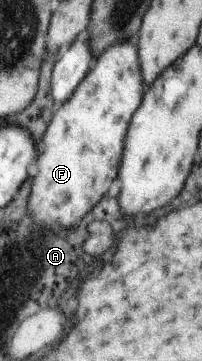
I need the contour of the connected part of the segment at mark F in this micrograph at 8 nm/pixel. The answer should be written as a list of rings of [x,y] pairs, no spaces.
[[[123,41],[123,43],[115,43],[115,45],[111,45],[110,48],[105,49],[99,57],[97,57],[97,61],[95,63],[92,62],[92,65],[87,70],[87,73],[79,80],[77,87],[73,89],[73,93],[65,99],[65,101],[56,106],[55,110],[52,113],[52,117],[48,122],[47,129],[43,132],[42,138],[40,139],[40,154],[39,159],[36,161],[35,171],[32,173],[33,181],[31,183],[29,197],[27,198],[27,213],[29,213],[29,217],[33,219],[33,223],[37,223],[37,225],[41,225],[41,227],[47,227],[47,229],[51,229],[51,231],[61,231],[61,229],[69,229],[69,227],[73,227],[73,225],[77,225],[79,221],[81,221],[81,217],[83,215],[89,213],[89,209],[91,207],[95,207],[97,205],[97,201],[105,195],[105,191],[109,189],[109,185],[111,185],[111,181],[115,179],[115,173],[117,171],[117,165],[119,165],[119,157],[121,157],[121,145],[123,145],[123,137],[125,137],[125,129],[129,129],[127,127],[127,121],[129,121],[129,117],[131,117],[131,113],[135,112],[137,109],[137,105],[139,105],[139,99],[143,95],[141,95],[141,91],[145,93],[143,89],[143,79],[139,77],[142,73],[142,69],[137,69],[137,59],[138,51],[137,45],[132,44],[129,41]]]

